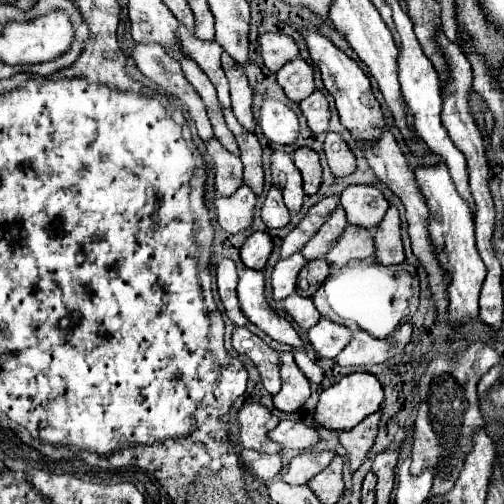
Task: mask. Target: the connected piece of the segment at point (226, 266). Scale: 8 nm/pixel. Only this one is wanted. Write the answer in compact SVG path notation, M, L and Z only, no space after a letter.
M224 258L218 268L216 268L216 280L218 280L218 294L220 300L226 308L228 318L236 324L236 326L246 326L250 330L256 330L256 326L244 316L244 312L240 310L238 304L238 296L236 296L236 284L238 284L238 272L232 260Z

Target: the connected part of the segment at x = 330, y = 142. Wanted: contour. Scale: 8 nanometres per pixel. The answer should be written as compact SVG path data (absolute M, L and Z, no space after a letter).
M328 132L324 142L324 152L334 176L348 176L356 170L356 158L348 148L348 144L340 138L340 134Z

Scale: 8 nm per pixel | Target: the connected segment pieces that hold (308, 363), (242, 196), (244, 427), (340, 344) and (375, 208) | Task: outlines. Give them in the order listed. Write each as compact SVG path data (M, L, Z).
M292 350L292 354L294 354L294 358L296 358L296 364L302 368L302 372L304 372L304 376L312 382L312 384L320 384L322 382L322 378L324 378L324 372L322 372L322 368L306 354L306 352L302 352L302 350Z
M242 184L242 188L236 190L230 198L216 196L214 206L216 206L216 216L220 226L230 234L238 234L250 228L254 222L256 196L250 192L246 184Z
M248 402L238 410L240 442L244 448L254 448L266 454L280 454L282 446L268 438L268 432L278 426L278 418L262 404Z
M322 318L316 326L308 330L308 342L322 358L336 358L342 352L342 348L348 346L350 340L352 332L348 328L338 326L326 318Z
M364 184L348 186L342 192L340 204L344 206L350 224L356 224L368 230L376 228L382 222L390 206L380 190L376 190L374 186L364 186Z

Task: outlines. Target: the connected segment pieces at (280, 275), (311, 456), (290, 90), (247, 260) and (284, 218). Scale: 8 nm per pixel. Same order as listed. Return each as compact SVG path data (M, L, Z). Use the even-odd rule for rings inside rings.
M296 252L290 258L284 258L276 264L274 274L272 274L272 296L276 302L284 300L286 296L290 296L292 292L296 292L296 280L300 270L304 268L306 258Z
M324 450L324 452L304 452L304 454L296 456L290 462L282 480L288 484L308 484L308 480L312 480L316 474L320 474L324 468L328 468L334 454L336 452Z
M296 58L288 64L284 64L284 68L280 72L276 72L276 78L292 102L302 102L316 90L314 70L302 58Z
M254 232L240 250L244 266L252 268L252 270L264 270L268 256L272 254L272 248L274 248L274 244L272 244L272 238L268 232Z
M276 186L270 188L264 206L262 206L262 220L268 228L284 228L290 222L290 212L284 206L280 190Z

